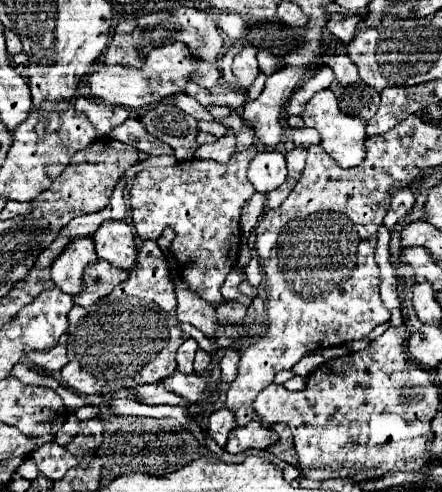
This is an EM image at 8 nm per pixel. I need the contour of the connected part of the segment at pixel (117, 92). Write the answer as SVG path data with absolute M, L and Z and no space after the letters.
M172 43L166 47L156 49L156 53L150 53L142 69L122 67L122 65L104 65L104 71L94 73L88 77L88 89L94 99L112 103L112 105L124 105L128 109L140 109L148 105L156 105L166 97L172 97L176 93L186 93L186 83L194 81L198 87L210 89L218 83L220 71L214 63L192 59L186 45Z

